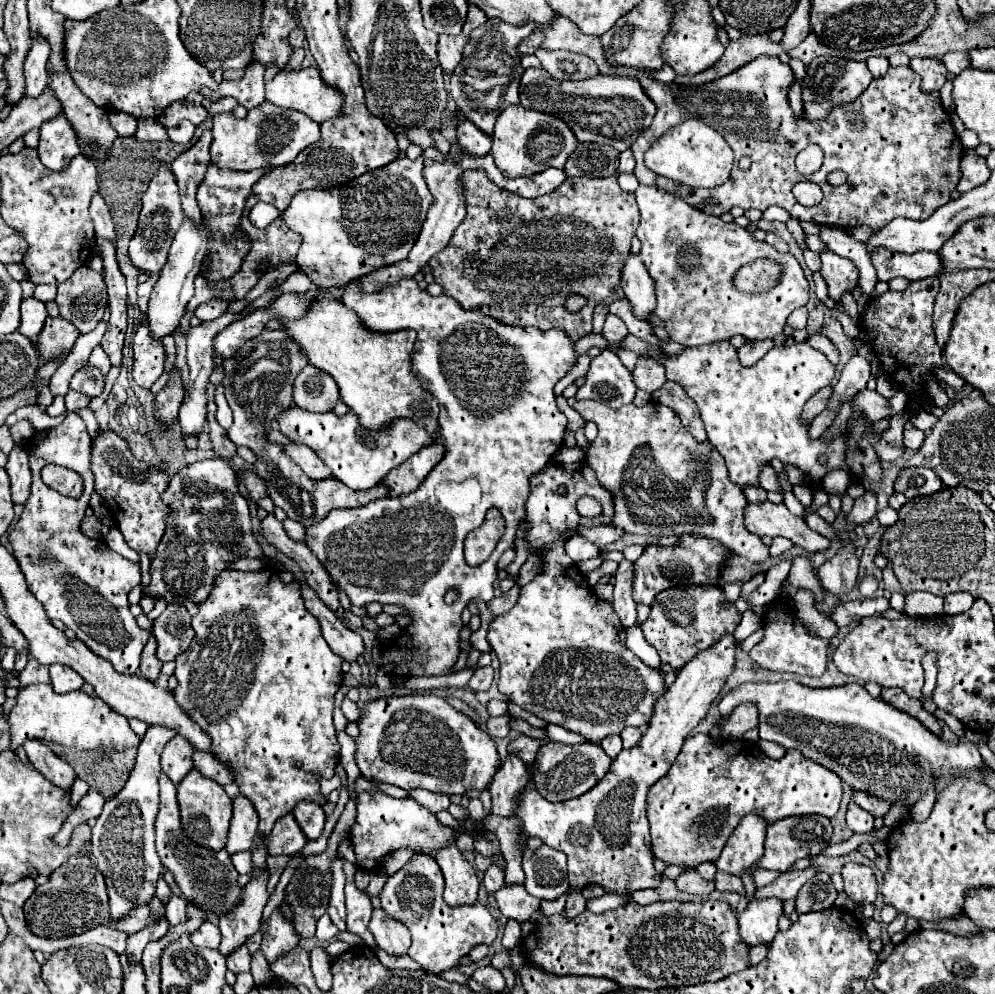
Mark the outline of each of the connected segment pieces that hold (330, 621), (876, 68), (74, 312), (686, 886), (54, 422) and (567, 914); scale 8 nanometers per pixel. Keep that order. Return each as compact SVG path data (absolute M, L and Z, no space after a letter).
M300 582L304 606L306 610L318 618L322 626L322 636L328 642L328 646L346 662L358 660L358 656L364 654L364 642L358 632L352 632L344 622L340 622L334 612L312 592L312 588L306 582Z
M884 56L868 58L868 60L866 60L866 64L868 64L868 68L870 68L870 72L872 72L872 76L874 76L874 78L884 76L884 72L888 72L888 68L890 68L888 58L884 58Z
M80 266L72 278L58 286L60 316L68 318L82 334L96 328L108 306L106 284L100 272Z
M690 870L690 872L684 872L676 878L676 886L678 890L682 892L688 892L688 894L710 894L714 890L714 882L710 880L704 880L696 870Z
M36 406L36 408L18 408L14 414L10 414L10 416L6 418L6 422L12 426L12 424L16 424L18 420L28 420L28 422L32 424L32 428L44 430L44 428L58 426L58 424L64 420L64 416L66 416L66 414L62 414L62 416L58 416L58 418L50 418L40 406Z
M570 892L562 916L564 916L564 918L574 918L574 916L578 916L580 912L584 912L584 906L586 906L584 896L582 896L580 892Z

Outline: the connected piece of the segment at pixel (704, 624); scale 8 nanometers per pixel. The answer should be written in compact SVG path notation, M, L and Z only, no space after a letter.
M692 586L690 590L664 590L652 604L650 618L640 626L644 638L654 646L662 662L680 670L698 652L714 646L724 634L732 634L742 616L732 604L722 604L724 592L716 586Z

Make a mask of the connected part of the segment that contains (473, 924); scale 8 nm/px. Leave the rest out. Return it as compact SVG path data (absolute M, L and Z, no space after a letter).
M416 854L406 866L394 872L382 888L382 908L412 934L412 948L408 956L432 974L446 972L460 966L460 960L480 944L492 944L496 938L496 920L488 908L477 901L473 905L451 908L444 898L444 876L428 854Z

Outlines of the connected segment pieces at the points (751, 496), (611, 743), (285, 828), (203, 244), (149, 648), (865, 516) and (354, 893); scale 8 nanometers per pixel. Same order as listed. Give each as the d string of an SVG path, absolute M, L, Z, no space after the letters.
M744 486L744 494L750 502L758 504L758 502L766 502L766 490L760 486Z
M606 736L606 738L600 742L600 746L602 746L602 750L604 750L610 758L616 758L618 752L622 750L622 740L620 740L620 736Z
M282 816L280 820L276 820L272 834L268 838L268 854L278 856L278 854L296 854L304 848L306 844L306 836L302 834L300 826L296 824L294 816Z
M184 220L174 236L174 242L172 242L170 254L168 254L168 262L162 268L160 278L158 278L158 282L152 290L150 302L148 302L146 318L148 318L150 336L154 340L162 340L164 336L172 334L176 330L178 322L182 320L186 304L194 296L194 278L200 274L200 264L204 260L204 248L208 248L208 230L204 228L204 224L200 224L200 228L196 228L196 224L188 224L188 220Z
M152 636L152 640L148 640L148 644L142 650L142 662L140 662L140 672L150 682L156 682L156 678L160 676L160 668L162 668L162 662L156 660L154 652L156 652L156 640Z
M866 492L864 496L860 496L854 502L854 508L848 514L848 522L854 522L856 526L862 526L874 514L876 514L876 494L874 492Z
M344 860L344 866L348 872L348 884L346 884L346 930L348 932L354 932L358 936L364 938L364 942L374 948L374 940L372 940L372 934L368 932L368 920L372 916L372 904L370 904L370 898L366 892L358 890L356 884L354 884L354 872L356 872L356 866L350 864L348 860Z

